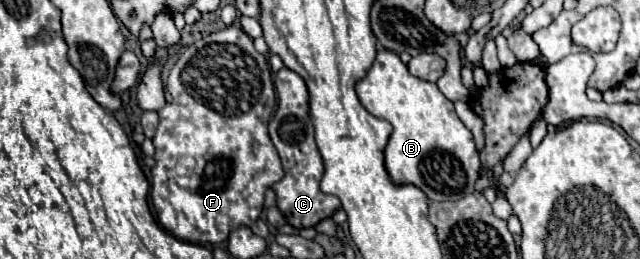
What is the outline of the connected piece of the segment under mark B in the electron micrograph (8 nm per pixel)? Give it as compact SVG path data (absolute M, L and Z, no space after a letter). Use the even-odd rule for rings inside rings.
M381 48L371 70L357 84L357 96L369 114L393 126L385 148L385 168L395 184L413 184L431 202L461 200L475 192L479 154L473 134L435 84L411 76L395 52Z

